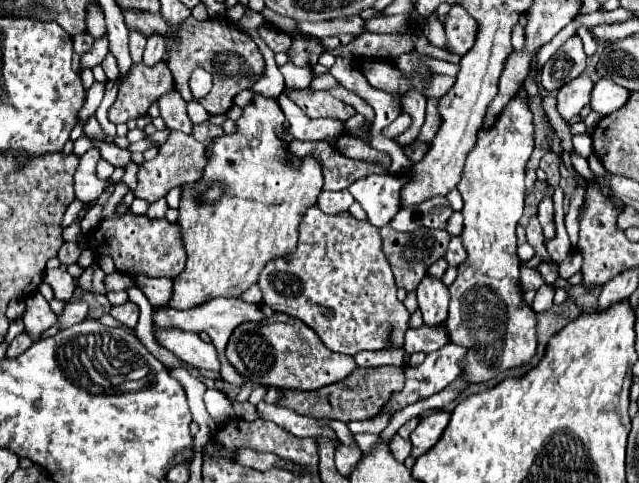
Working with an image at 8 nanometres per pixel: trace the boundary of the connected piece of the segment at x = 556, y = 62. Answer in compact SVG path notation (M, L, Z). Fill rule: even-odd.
M573 35L543 65L541 75L539 75L541 87L549 93L559 91L565 83L573 81L575 77L579 77L583 73L585 59L587 59L587 55L583 51L581 39L579 39L579 35Z

